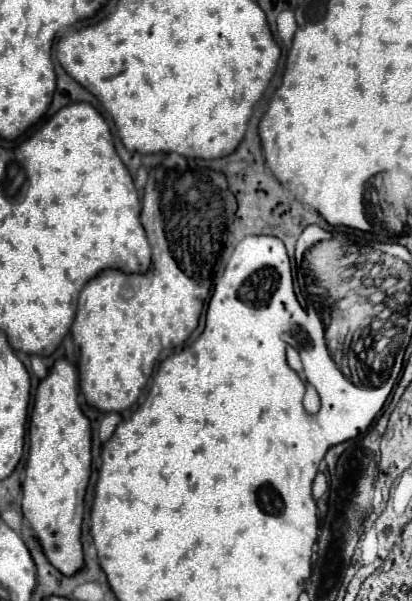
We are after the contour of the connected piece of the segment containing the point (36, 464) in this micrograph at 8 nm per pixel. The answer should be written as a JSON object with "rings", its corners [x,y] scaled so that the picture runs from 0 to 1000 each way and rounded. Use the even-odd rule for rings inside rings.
{"rings":[[[138,597],[119,614],[114,627],[100,631],[85,671],[70,697],[70,760],[61,774],[56,800],[56,830],[51,847],[70,874],[95,894],[104,920],[133,947],[153,957],[177,957],[201,943],[201,913],[197,913],[197,867],[201,867],[201,824],[216,807],[221,790],[221,710],[216,697],[187,671],[187,607],[163,597]]]}

